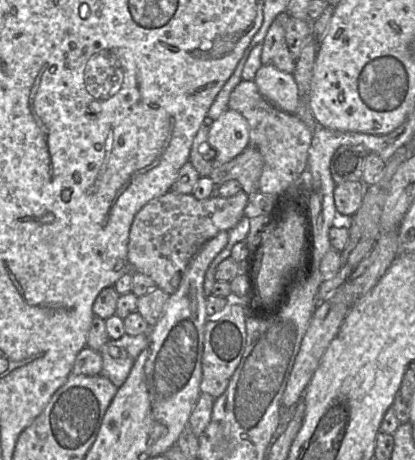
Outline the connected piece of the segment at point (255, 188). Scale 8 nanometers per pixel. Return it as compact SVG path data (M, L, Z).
M247 146L239 155L222 165L217 165L209 175L216 186L228 180L237 180L247 195L259 192L259 180L264 160L257 148Z

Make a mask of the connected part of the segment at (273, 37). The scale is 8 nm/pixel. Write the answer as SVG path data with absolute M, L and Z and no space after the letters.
M285 11L272 22L262 43L261 62L262 65L272 65L278 70L294 73L296 60L289 51L285 35L285 25L289 17Z

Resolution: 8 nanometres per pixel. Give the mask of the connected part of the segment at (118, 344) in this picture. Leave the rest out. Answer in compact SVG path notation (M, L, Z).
M148 333L132 336L124 334L119 339L109 339L100 350L103 358L101 374L119 388L126 381L140 352L148 344Z

